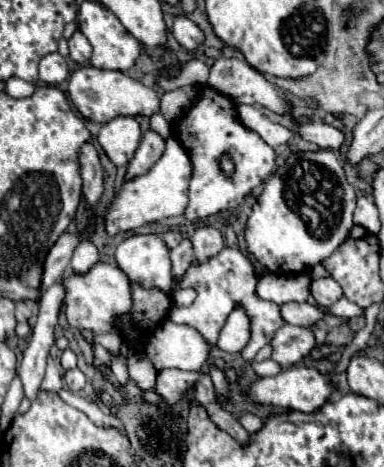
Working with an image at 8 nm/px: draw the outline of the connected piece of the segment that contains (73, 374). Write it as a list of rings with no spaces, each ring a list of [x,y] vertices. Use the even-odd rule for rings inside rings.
[[[71,369],[65,373],[65,383],[73,393],[79,393],[85,387],[85,375],[79,369]]]

